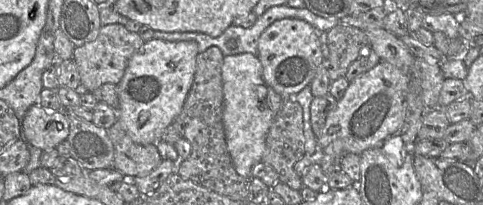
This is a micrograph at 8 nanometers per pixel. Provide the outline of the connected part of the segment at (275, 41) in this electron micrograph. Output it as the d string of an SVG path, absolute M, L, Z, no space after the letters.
M285 18L273 22L259 38L258 59L262 65L262 77L282 97L294 97L310 85L323 61L318 29L297 18Z

